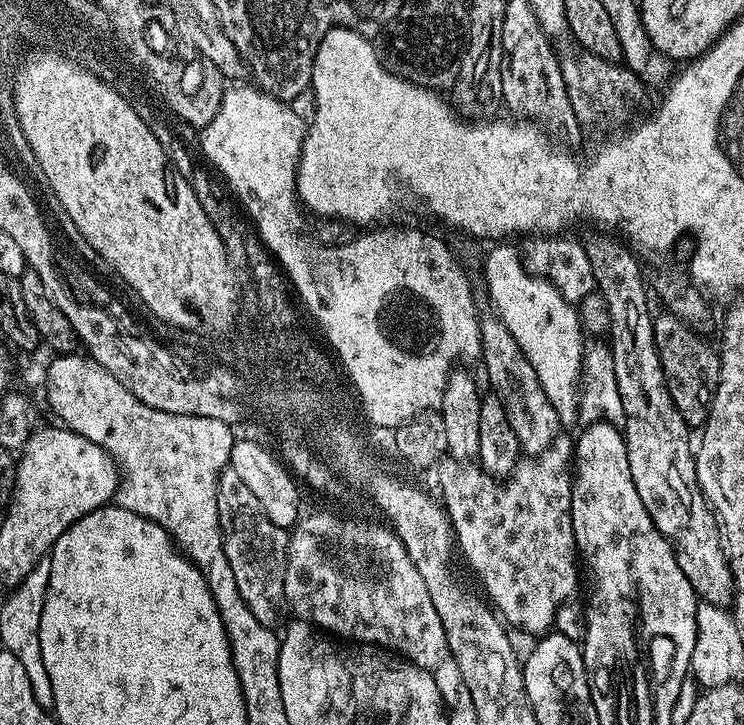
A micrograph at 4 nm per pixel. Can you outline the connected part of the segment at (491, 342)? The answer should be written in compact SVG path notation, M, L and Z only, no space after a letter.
M484 318L480 321L480 356L482 361L484 360L485 370L488 371L488 380L492 383L491 391L502 402L506 418L521 449L529 457L535 458L552 447L552 441L561 435L562 425L542 390L542 384L538 382L536 371L522 354L510 330L504 325L503 320L491 319Z

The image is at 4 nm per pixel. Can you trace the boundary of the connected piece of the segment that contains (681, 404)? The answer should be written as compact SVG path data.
M674 314L657 315L653 319L654 342L657 346L661 370L664 371L665 385L672 396L673 404L680 411L689 426L703 425L712 406L712 395L720 384L720 357L717 349L712 348L699 336L695 327L689 326Z

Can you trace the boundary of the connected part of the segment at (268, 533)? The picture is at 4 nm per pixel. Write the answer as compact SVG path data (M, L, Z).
M231 466L225 468L218 478L218 518L226 562L230 562L230 570L234 570L234 582L238 582L238 594L242 594L242 602L250 606L250 614L254 614L258 622L276 626L284 612L286 616L289 611L284 593L289 533L266 518L258 498L254 498L254 493L246 486L246 482L242 482L242 478L238 478Z

